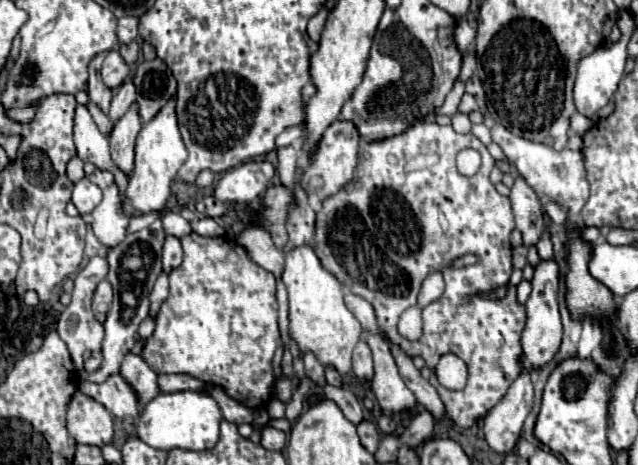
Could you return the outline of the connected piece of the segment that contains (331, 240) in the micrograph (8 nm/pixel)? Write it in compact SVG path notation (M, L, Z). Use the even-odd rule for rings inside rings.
M422 119L416 121L402 135L378 143L362 141L358 149L358 167L354 179L336 195L328 197L322 203L320 213L316 215L314 251L322 267L326 267L326 271L330 271L342 285L346 285L352 293L364 297L374 307L378 327L392 345L398 345L410 357L422 357L432 371L444 353L454 353L464 359L464 363L468 365L468 383L462 391L450 391L442 387L434 375L430 377L430 385L436 387L440 399L444 401L448 417L460 427L474 427L480 419L484 419L486 413L504 397L506 389L520 375L522 369L520 337L526 327L526 307L518 303L516 287L510 287L508 283L512 275L510 231L514 229L514 215L510 199L500 195L488 179L494 165L494 157L472 133L460 135L450 125L442 127L436 121ZM468 147L476 149L482 155L482 167L474 177L464 177L456 169L456 155ZM424 217L426 225L430 223L432 227L426 227L422 231ZM468 253L480 257L480 263L466 267L452 265L454 259ZM434 271L442 273L446 291L438 301L422 309L422 337L418 341L400 339L400 333L396 329L398 317L408 307L416 305L420 283L428 273ZM494 285L508 285L508 295L502 301L482 299L480 293L490 291Z

